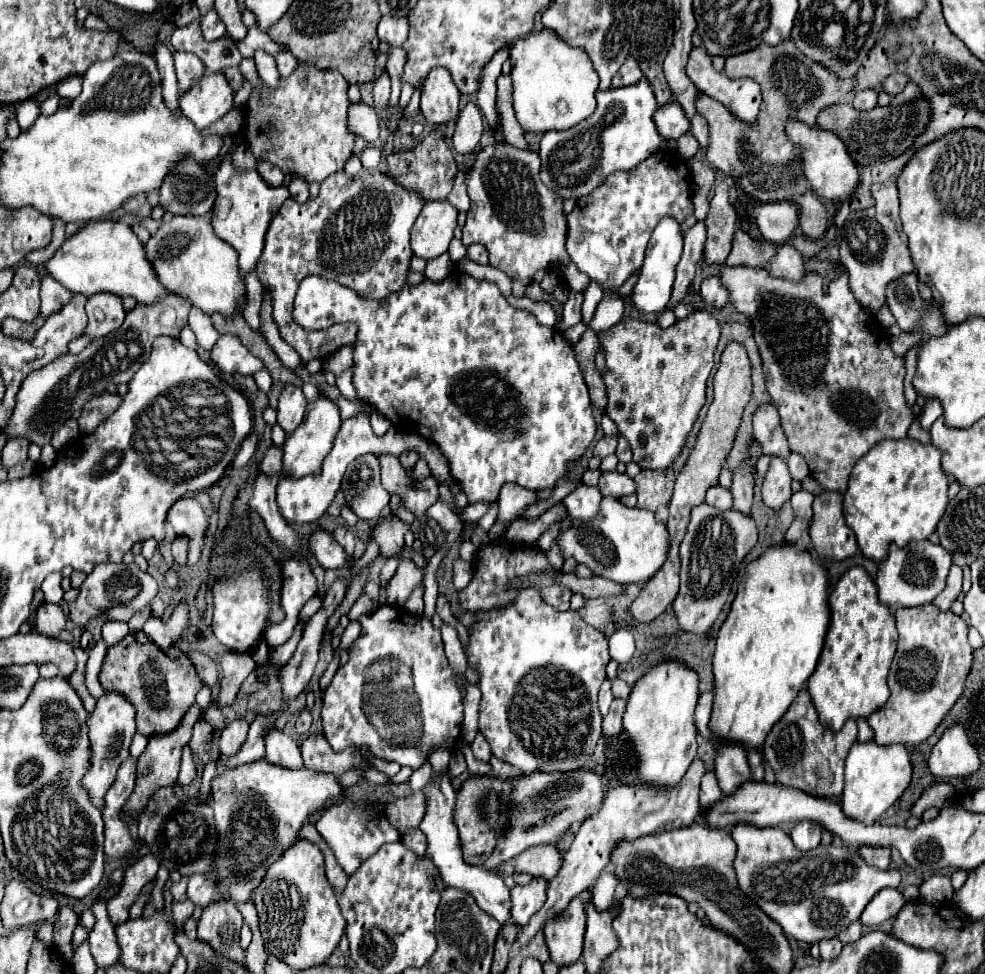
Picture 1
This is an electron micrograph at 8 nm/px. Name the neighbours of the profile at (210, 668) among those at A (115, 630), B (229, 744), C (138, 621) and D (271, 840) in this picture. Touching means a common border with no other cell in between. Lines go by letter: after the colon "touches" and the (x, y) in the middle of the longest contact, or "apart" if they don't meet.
A: apart
B: apart
C: apart
D: apart

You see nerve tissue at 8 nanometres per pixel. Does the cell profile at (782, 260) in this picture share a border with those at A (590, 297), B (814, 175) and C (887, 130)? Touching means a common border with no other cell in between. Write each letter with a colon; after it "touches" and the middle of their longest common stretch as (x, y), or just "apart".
A: apart
B: apart
C: apart

